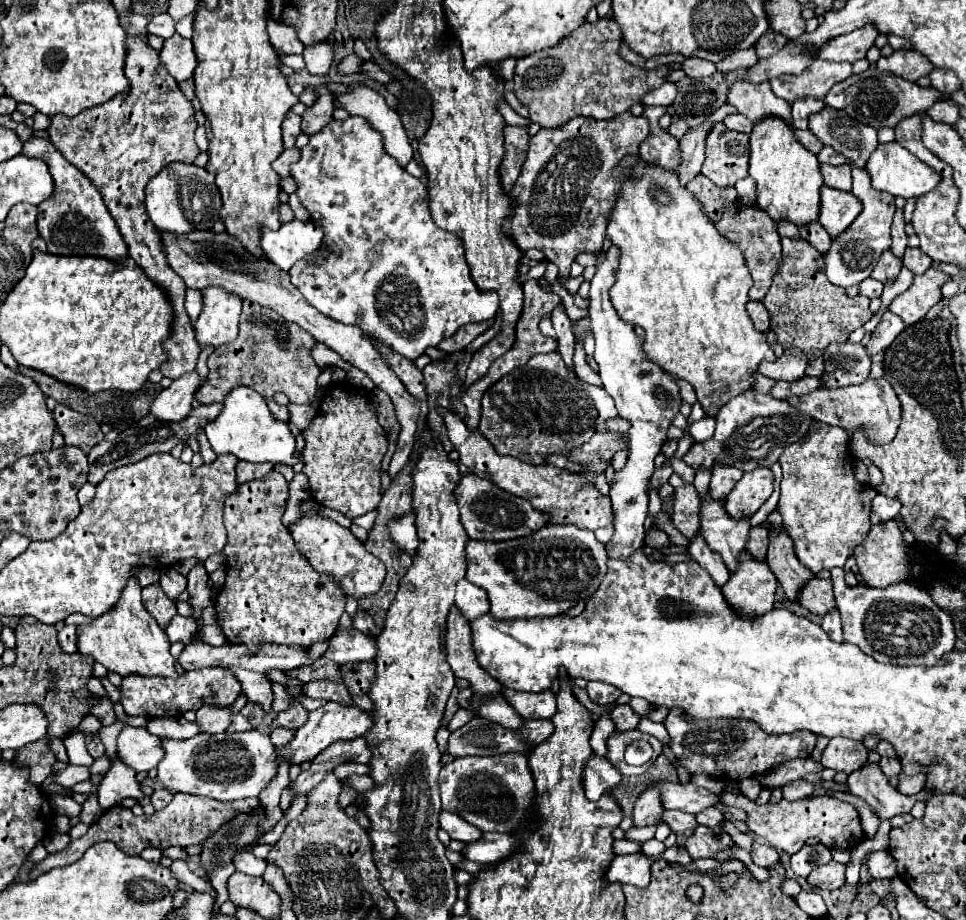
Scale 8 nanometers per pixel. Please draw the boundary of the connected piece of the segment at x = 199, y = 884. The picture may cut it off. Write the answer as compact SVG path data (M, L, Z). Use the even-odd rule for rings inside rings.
M174 860L171 864L171 871L175 877L179 877L179 879L181 879L181 883L185 883L185 885L189 885L189 887L197 889L197 891L209 893L211 897L217 897L217 891L213 889L213 885L209 885L207 881L199 879L197 875L189 871L187 863L184 860ZM177 869L179 869L179 871L177 871Z

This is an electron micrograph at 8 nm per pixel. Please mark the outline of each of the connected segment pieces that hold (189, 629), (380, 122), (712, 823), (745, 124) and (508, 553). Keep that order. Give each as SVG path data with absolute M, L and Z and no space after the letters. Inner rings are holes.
M175 615L171 619L171 625L167 625L167 629L163 629L165 635L169 637L171 643L175 641L183 641L183 643L189 643L197 631L197 625L195 625L195 619L193 617L183 617L183 615Z
M357 85L349 87L347 95L337 97L335 105L345 107L349 115L361 115L369 119L369 123L383 135L385 151L393 155L399 161L399 165L405 167L409 163L409 159L413 157L413 149L403 129L401 117L397 111L387 107L383 95L379 95L371 87Z
M717 807L705 809L703 813L697 813L695 817L697 817L697 823L699 825L705 825L705 827L717 827L725 819L723 813L721 813L721 809L717 809Z
M737 113L727 115L727 117L723 119L723 123L725 123L725 125L727 125L731 131L743 131L743 133L751 133L751 129L753 129L753 123L751 123L747 117L737 115Z
M545 525L543 529L527 535L527 537L517 537L517 539L511 539L511 541L467 541L467 547L465 547L465 553L467 553L467 575L465 579L483 587L489 595L489 603L491 603L491 611L489 615L495 617L495 619L533 619L533 617L553 617L553 615L561 615L565 613L569 607L573 607L577 601L583 601L583 599L589 599L591 593L595 593L595 589L601 585L605 573L607 573L607 549L603 543L599 543L595 539L595 533L593 531L585 531L585 529L577 529L575 525Z

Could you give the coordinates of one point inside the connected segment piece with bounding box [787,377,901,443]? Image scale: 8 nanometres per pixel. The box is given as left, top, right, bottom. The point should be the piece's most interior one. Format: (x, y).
(873, 404)

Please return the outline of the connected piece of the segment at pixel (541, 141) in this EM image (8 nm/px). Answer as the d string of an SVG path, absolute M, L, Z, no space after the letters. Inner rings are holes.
M629 111L613 119L593 119L593 117L575 117L557 129L541 129L529 145L527 159L521 167L521 173L511 189L511 197L517 199L515 213L503 223L503 231L509 233L521 251L541 249L545 259L559 267L559 277L569 279L571 263L579 253L587 249L603 247L605 225L615 195L619 191L621 179L611 173L611 169L621 161L623 155L639 153L641 141L649 133L649 123L645 117L635 117Z

